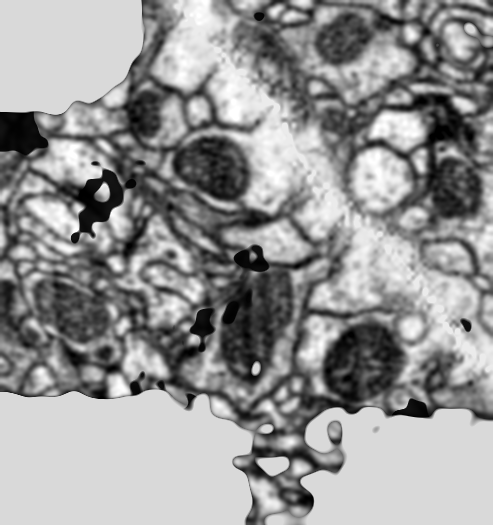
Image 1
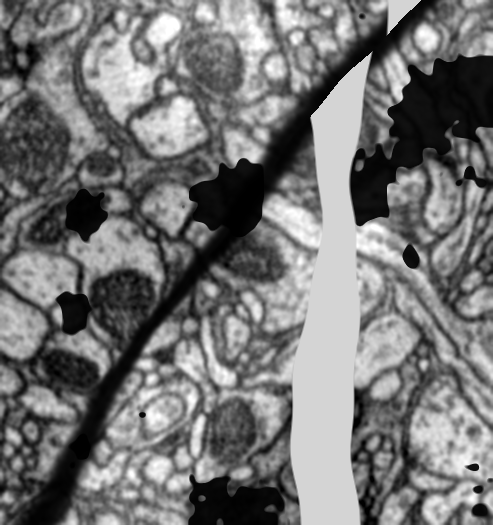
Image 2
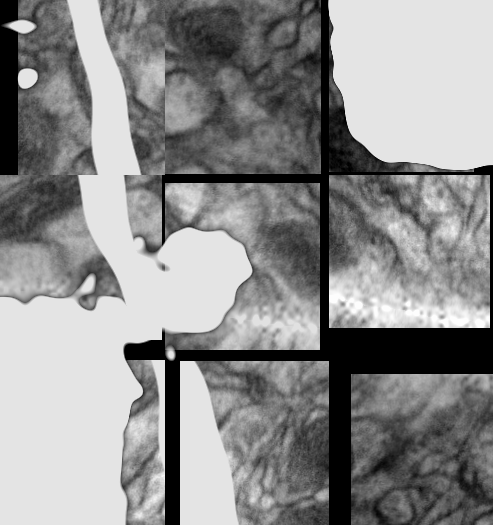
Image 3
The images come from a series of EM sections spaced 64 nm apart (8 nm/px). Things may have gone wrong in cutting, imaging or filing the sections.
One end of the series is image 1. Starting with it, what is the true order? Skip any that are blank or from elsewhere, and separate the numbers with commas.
1, 3, 2

